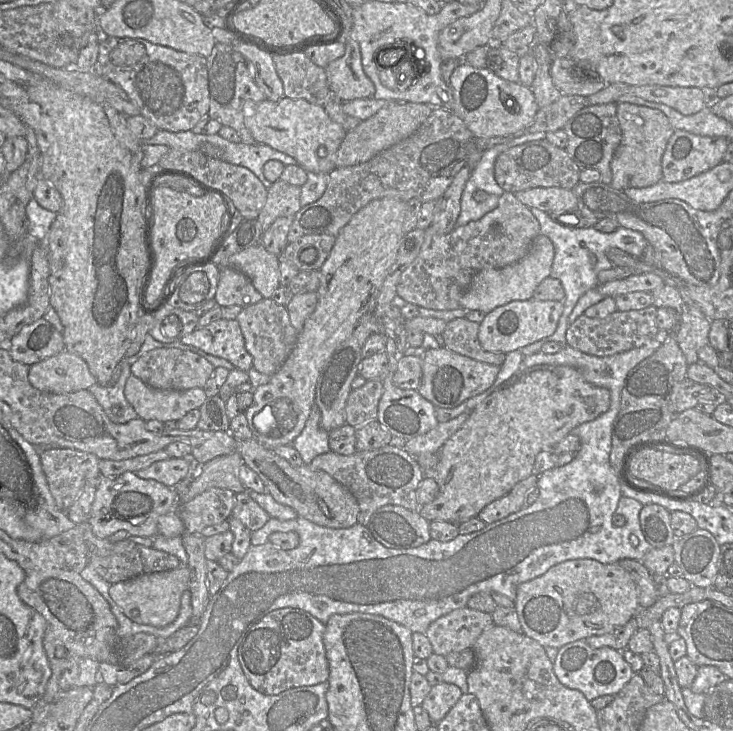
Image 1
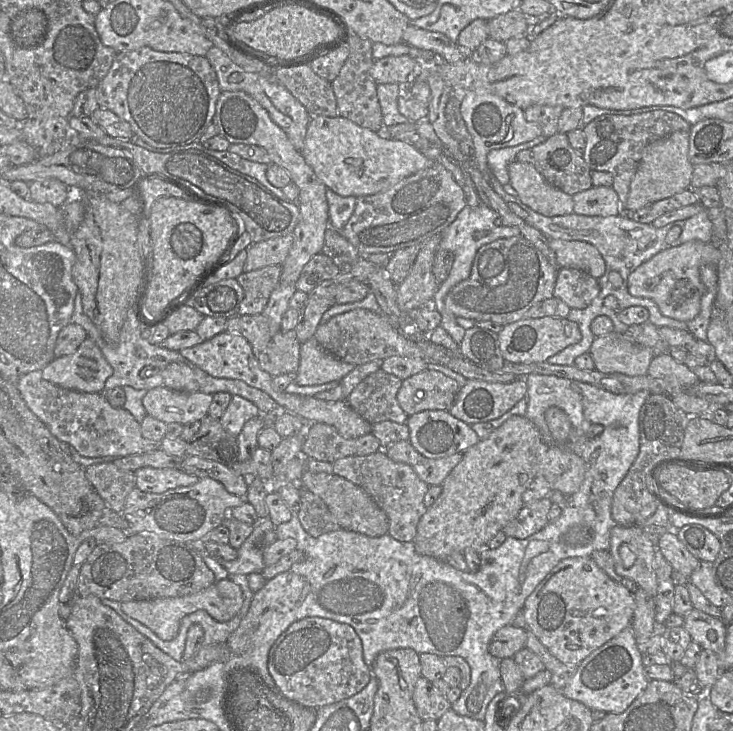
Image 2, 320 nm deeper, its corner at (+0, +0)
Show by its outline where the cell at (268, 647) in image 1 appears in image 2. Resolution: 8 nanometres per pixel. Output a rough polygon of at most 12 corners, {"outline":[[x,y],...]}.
{"outline":[[322,617],[292,623],[268,671],[288,700],[318,709],[373,678],[360,638]]}

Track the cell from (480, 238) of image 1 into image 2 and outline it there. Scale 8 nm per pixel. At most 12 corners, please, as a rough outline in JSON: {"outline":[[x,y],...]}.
{"outline":[[522,236],[478,250],[449,291],[455,317],[505,326],[554,296],[557,272]]}

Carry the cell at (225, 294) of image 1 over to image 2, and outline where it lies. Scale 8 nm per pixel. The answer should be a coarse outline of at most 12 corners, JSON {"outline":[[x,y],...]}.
{"outline":[[282,265],[242,272],[238,315],[261,314]]}

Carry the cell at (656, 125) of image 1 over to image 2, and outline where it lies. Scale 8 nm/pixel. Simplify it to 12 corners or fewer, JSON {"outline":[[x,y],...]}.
{"outline":[[690,131],[644,148],[626,212],[691,189]]}

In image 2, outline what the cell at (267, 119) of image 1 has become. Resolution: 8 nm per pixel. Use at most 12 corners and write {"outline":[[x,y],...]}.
{"outline":[[311,116],[300,153],[343,197],[436,163],[341,116]]}

